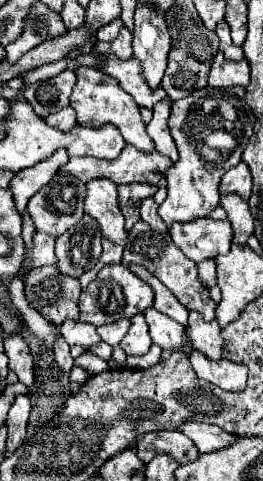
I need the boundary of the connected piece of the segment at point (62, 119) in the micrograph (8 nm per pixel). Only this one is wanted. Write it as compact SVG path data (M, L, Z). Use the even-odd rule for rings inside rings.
M66 107L66 109L60 109L58 113L48 115L46 123L52 127L58 127L62 131L70 131L72 127L76 127L76 113L72 111L72 107Z

